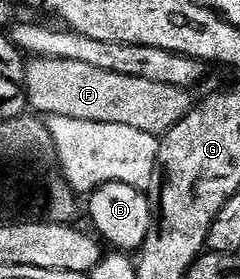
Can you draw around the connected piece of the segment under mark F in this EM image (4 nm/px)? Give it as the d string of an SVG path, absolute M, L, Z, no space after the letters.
M32 57L25 65L23 87L29 108L42 117L119 122L158 138L178 124L195 103L190 89L147 82L147 78L127 78L127 74L111 74L111 70L99 70L99 66L87 66L87 62L75 62L71 58Z

